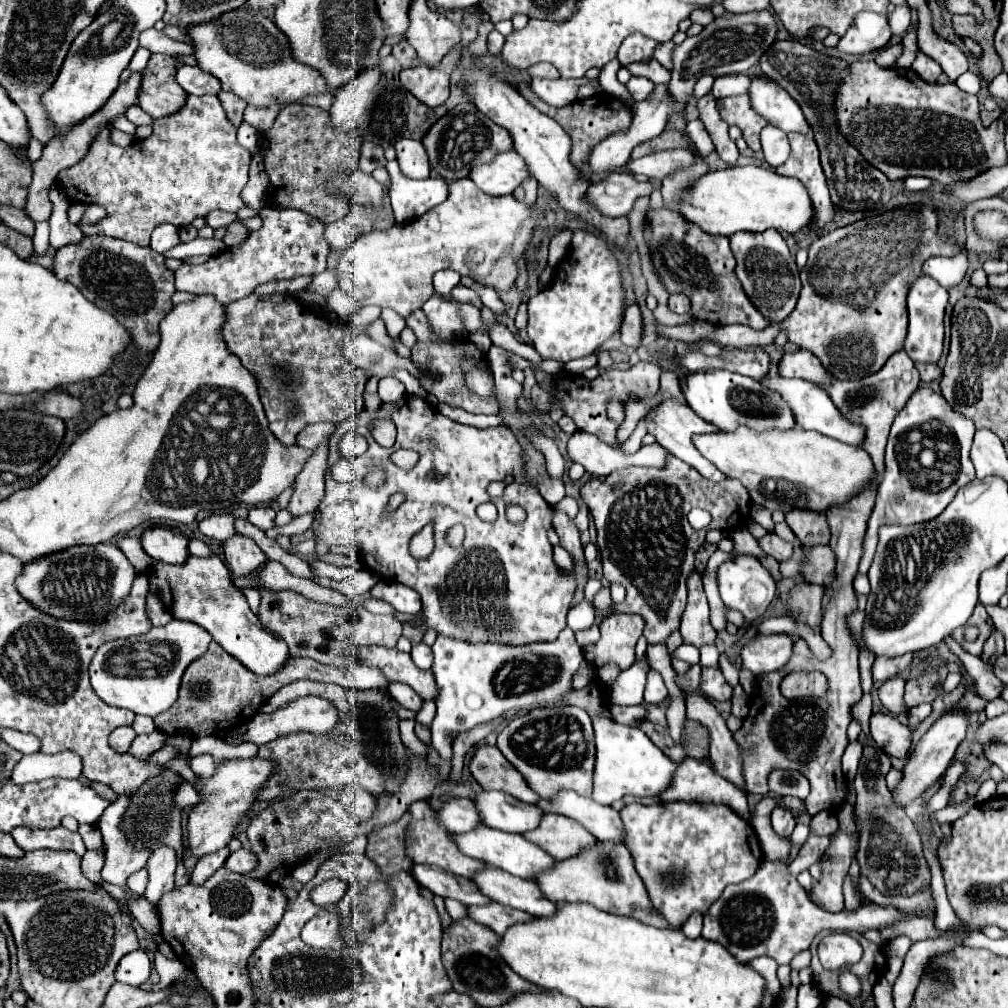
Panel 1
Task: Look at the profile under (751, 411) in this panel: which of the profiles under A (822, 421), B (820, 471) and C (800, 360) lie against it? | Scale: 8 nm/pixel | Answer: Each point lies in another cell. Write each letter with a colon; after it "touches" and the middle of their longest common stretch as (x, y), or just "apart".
A: touches (781, 398)
B: touches (756, 428)
C: apart

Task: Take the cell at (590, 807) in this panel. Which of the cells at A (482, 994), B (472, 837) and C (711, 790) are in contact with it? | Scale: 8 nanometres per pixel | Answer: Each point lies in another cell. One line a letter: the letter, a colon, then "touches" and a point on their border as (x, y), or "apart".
A: apart
B: apart
C: apart

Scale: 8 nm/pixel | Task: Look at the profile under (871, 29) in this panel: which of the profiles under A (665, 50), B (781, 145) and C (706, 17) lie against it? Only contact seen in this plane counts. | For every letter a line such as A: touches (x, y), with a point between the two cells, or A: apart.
A: apart
B: apart
C: apart

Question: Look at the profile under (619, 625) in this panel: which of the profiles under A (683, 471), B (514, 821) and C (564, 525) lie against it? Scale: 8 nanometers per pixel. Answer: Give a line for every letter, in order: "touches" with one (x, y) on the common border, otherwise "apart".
A: touches (630, 613)
B: apart
C: apart

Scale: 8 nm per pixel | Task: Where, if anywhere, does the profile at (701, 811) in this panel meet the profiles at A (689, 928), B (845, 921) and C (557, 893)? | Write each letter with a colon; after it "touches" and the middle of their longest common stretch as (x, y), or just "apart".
A: touches (689, 917)
B: touches (733, 883)
C: touches (645, 886)

